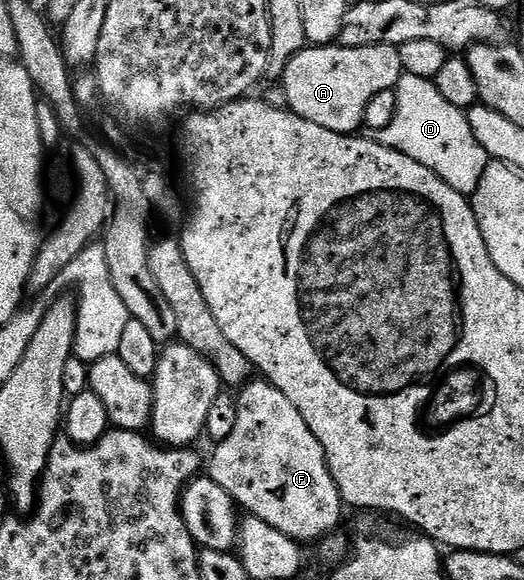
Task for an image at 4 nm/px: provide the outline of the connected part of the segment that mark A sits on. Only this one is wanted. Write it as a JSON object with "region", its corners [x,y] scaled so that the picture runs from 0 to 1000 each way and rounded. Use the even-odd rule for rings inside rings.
{"region":[[[639,74],[573,86],[550,109],[534,147],[546,159],[544,179],[567,202],[603,212],[603,219],[626,219],[626,226],[676,233],[693,221],[702,178],[725,157],[752,153],[767,129],[763,95],[750,78],[658,84]]]}

